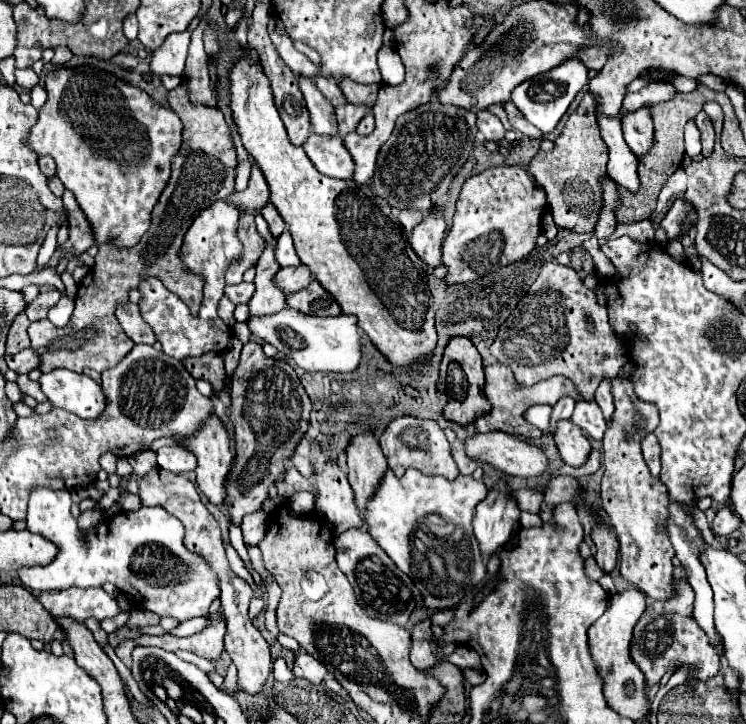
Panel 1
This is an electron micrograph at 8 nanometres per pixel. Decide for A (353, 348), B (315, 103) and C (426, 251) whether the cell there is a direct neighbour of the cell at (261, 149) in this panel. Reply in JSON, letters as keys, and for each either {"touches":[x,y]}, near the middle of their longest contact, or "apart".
{"A":{"touches":[357,321]},"B":"apart","C":{"touches":[416,253]}}

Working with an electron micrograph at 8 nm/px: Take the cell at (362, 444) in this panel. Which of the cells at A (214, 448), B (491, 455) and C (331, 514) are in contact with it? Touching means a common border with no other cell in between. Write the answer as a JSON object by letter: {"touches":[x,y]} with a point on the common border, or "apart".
{"A":"apart","B":"apart","C":{"touches":[354,496]}}

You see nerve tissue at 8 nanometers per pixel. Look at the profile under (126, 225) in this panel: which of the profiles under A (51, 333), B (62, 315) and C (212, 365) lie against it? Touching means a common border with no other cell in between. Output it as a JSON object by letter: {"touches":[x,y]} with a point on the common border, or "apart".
{"A":{"touches":[161,192]},"B":"apart","C":"apart"}

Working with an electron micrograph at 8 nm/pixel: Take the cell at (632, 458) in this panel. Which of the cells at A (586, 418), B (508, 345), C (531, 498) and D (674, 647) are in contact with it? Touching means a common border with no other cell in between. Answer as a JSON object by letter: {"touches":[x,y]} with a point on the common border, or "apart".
{"A":{"touches":[604,431]},"B":{"touches":[619,370]},"C":"apart","D":{"touches":[667,598]}}

